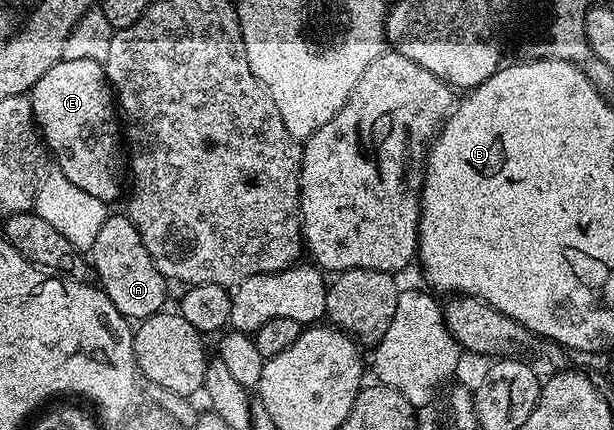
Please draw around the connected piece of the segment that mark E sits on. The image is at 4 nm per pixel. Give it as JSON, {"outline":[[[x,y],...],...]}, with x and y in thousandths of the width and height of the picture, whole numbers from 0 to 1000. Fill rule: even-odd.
{"outline":[[[99,137],[64,188],[57,188],[50,214],[54,274],[72,337],[93,367],[91,395],[116,421],[116,430],[129,430],[148,458],[161,458],[173,477],[197,444],[197,360],[200,370],[200,323],[194,312],[194,267],[187,256],[187,223],[171,177],[171,158],[148,140]]]}

